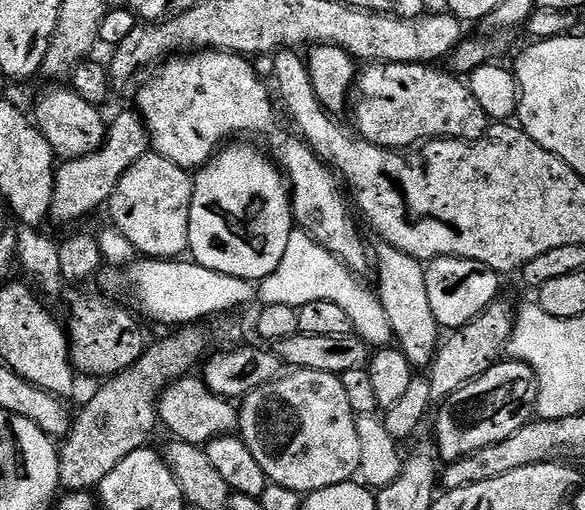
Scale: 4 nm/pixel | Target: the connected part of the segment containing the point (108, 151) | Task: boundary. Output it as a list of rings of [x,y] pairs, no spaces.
[[[135,111],[121,114],[115,122],[110,122],[106,142],[99,150],[72,161],[63,161],[56,168],[50,220],[65,225],[69,221],[79,221],[82,217],[89,216],[94,209],[99,209],[102,205],[104,208],[110,202],[113,191],[125,171],[129,171],[129,167],[133,167],[133,163],[147,156],[148,152],[149,138],[142,117]]]

